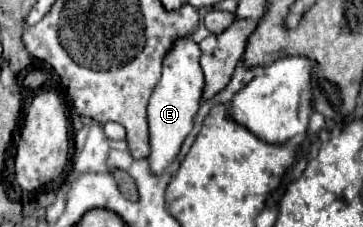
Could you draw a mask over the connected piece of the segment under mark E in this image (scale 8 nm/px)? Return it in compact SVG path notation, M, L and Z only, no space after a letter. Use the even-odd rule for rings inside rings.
M179 37L171 45L171 49L165 53L163 75L153 89L153 95L149 99L149 111L147 111L149 133L151 133L151 155L147 159L151 163L151 171L155 175L161 175L167 169L167 165L179 153L183 139L193 129L193 119L199 111L203 87L205 87L199 57L201 57L201 49L191 37Z

